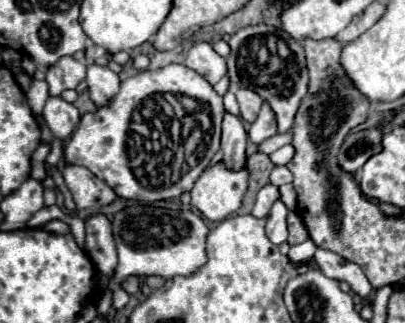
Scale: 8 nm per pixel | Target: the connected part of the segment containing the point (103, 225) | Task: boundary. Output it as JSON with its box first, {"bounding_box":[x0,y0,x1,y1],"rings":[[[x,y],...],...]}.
{"bounding_box":[85,213,117,277],"rings":[[[95,213],[85,219],[85,229],[87,229],[85,251],[93,261],[93,267],[97,269],[97,273],[113,277],[113,271],[117,267],[117,251],[111,235],[111,221],[103,213]]]}

